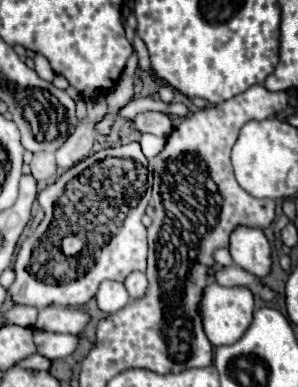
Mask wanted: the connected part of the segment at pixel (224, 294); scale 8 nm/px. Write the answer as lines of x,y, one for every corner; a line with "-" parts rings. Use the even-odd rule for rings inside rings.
208,280
208,286
204,288
204,294
200,300
200,318
202,318
204,332
214,348
240,340
244,330
248,330
248,322
252,322
252,314
254,314
252,290
248,290
246,286
210,288
210,280

